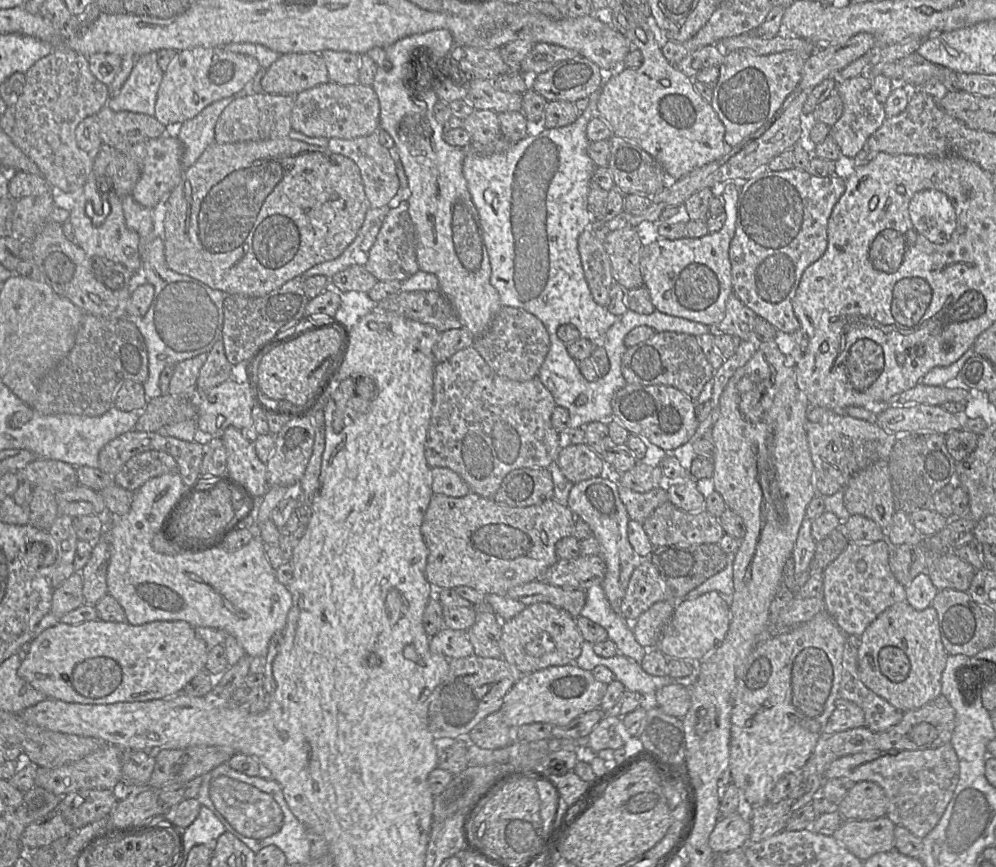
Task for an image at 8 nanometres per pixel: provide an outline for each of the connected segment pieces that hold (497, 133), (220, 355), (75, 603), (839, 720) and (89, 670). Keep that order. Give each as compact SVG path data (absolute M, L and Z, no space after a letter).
M475 109L463 120L462 126L472 142L481 144L497 141L502 135L498 114L493 110Z
M223 340L216 341L208 352L206 362L200 369L196 388L199 392L207 392L232 378L232 366L226 357Z
M75 571L54 590L50 612L60 620L62 616L84 603L82 572Z
M838 698L822 736L831 736L849 729L865 727L865 725L863 710L849 700Z
M101 619L86 621L77 625L63 622L47 628L33 638L26 647L26 655L18 668L18 675L31 684L36 690L47 696L47 699L61 700L80 704L114 704L119 702L144 702L172 697L182 693L184 687L203 669L205 669L208 650L205 642L195 634L195 628L186 621L153 621L142 625L128 622L106 622Z

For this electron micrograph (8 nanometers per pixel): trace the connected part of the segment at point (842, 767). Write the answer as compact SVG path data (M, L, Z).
M950 743L935 749L869 751L835 760L824 779L848 778L855 783L877 783L888 798L888 817L895 826L908 829L924 838L940 821L959 779L959 761Z

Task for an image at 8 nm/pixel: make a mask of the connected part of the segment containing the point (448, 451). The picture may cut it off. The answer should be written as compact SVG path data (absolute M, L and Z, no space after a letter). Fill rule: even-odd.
M473 345L456 352L447 360L436 364L433 377L433 392L433 406L424 446L427 464L431 468L446 467L453 470L468 484L472 493L484 498L492 498L499 489L504 477L515 469L531 467L548 468L550 463L557 459L558 451L562 447L563 442L565 442L563 434L557 432L551 424L551 414L556 407L556 403L552 394L542 382L538 378L519 382L499 376L491 369Z

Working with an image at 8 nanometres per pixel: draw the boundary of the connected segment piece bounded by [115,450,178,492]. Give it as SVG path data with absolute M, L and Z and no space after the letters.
M150 450L133 456L115 474L115 482L130 491L138 490L148 480L178 471L175 459L164 451Z

